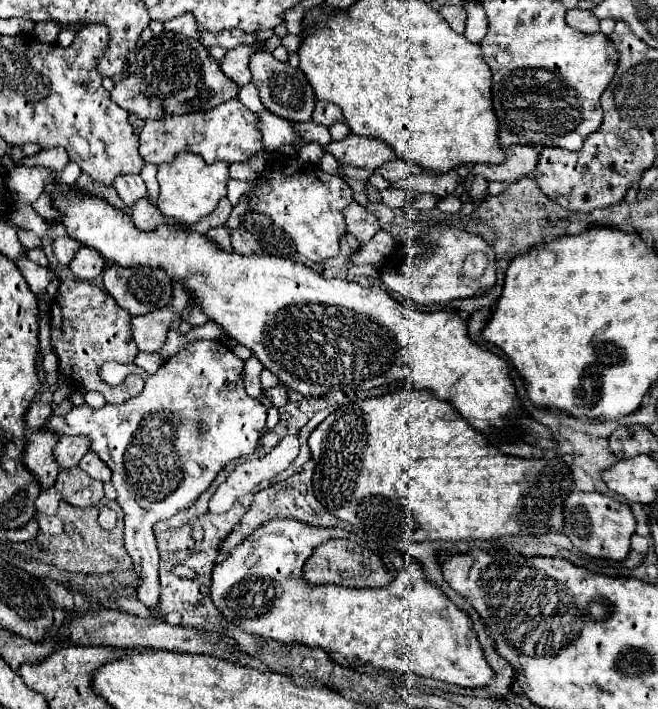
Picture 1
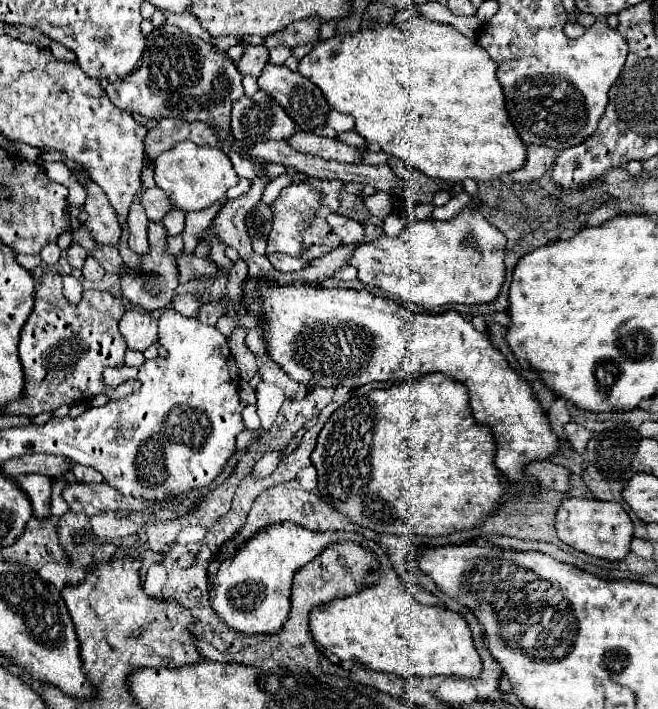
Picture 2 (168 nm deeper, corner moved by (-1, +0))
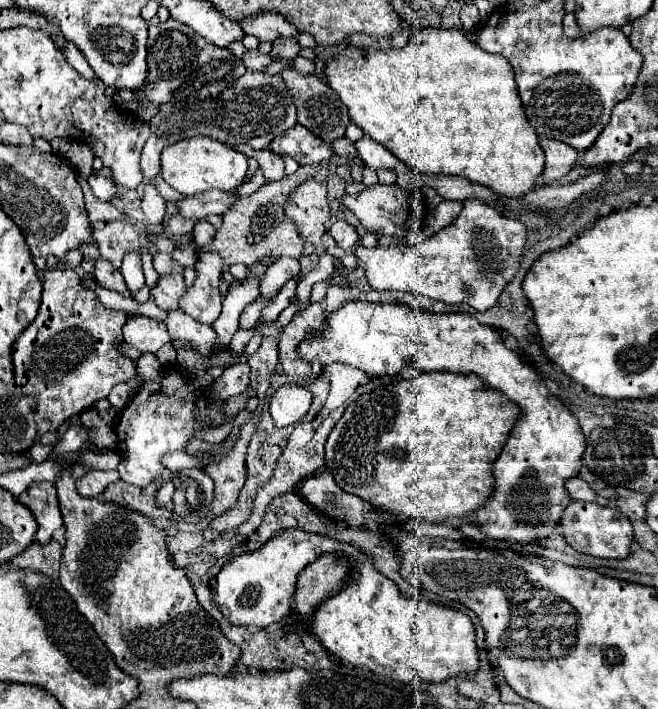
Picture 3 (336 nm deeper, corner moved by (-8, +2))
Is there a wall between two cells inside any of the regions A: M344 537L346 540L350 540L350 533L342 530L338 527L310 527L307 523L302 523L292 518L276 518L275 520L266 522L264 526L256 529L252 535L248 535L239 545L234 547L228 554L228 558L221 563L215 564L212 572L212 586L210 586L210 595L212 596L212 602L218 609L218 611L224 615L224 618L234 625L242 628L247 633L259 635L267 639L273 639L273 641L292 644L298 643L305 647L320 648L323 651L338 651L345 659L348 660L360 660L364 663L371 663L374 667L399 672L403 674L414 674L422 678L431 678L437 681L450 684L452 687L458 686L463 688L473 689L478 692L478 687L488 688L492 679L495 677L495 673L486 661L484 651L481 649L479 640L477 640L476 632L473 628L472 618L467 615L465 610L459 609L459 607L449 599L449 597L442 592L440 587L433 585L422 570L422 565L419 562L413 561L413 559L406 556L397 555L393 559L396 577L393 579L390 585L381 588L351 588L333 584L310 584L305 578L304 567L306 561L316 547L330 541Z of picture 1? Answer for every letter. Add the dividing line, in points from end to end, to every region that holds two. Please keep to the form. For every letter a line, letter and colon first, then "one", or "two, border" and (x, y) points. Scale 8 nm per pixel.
A: one

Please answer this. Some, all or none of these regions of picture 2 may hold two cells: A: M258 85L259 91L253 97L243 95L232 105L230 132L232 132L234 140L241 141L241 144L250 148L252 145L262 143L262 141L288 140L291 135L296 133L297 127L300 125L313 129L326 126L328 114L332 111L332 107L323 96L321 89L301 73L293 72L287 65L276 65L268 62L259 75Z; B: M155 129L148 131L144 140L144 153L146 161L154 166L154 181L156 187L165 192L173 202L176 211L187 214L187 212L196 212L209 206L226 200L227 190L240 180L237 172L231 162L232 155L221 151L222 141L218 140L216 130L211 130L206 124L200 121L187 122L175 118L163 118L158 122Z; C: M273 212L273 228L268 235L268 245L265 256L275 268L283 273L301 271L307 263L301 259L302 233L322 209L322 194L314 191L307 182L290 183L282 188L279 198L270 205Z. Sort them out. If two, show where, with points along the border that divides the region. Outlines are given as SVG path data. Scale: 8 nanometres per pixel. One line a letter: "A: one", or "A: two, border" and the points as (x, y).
A: two, border (259, 89), (261, 88), (267, 92), (297, 126)
B: two, border (220, 148), (196, 144), (190, 140), (181, 140), (163, 150), (151, 162)
C: two, border (268, 256), (272, 252), (283, 252), (299, 256)

